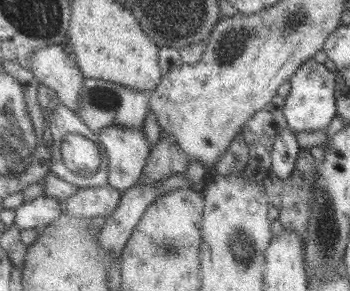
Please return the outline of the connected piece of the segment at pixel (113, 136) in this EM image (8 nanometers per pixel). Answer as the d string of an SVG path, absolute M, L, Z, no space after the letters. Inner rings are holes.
M114 124L114 126L101 130L98 136L102 141L101 147L105 149L105 156L109 163L109 185L123 192L136 187L144 175L153 150L153 146L146 140L143 128L126 128Z

